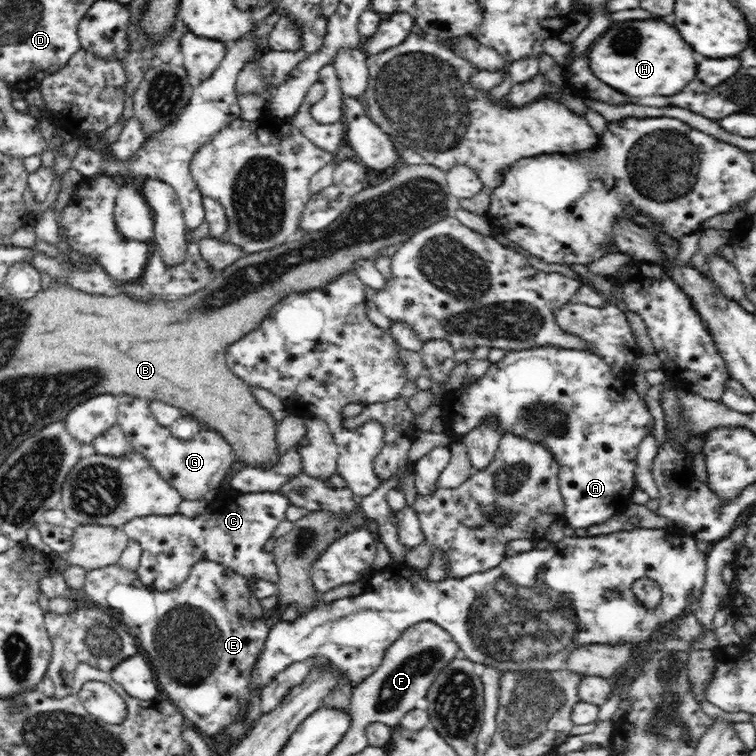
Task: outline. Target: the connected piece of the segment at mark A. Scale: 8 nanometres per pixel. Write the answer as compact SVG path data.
M554 346L546 347L536 347L526 350L518 351L507 351L502 360L498 362L491 363L486 374L482 377L482 380L472 383L472 386L466 390L466 392L456 392L454 394L450 393L448 400L446 400L446 416L448 418L443 418L444 422L444 432L448 436L451 434L466 434L470 430L474 429L478 423L481 423L488 415L496 417L496 420L500 421L500 430L502 434L512 431L520 436L530 438L532 440L540 440L550 451L552 451L555 460L560 464L560 470L558 473L558 490L560 496L565 502L565 514L563 516L563 521L571 528L578 532L582 532L587 526L598 525L601 522L607 521L610 517L619 516L620 512L625 512L627 506L631 503L632 491L636 487L634 483L634 478L632 477L634 472L635 458L636 458L636 448L640 444L640 440L644 438L649 432L653 432L654 419L646 405L644 405L644 400L640 399L640 396L636 394L633 389L632 380L625 380L622 376L616 376L612 374L611 366L605 360L593 353L591 350L584 349L562 349Z

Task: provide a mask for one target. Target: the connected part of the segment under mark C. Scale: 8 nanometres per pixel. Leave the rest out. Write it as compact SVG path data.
M233 490L231 493L217 492L210 497L206 510L199 516L188 518L180 513L170 516L152 515L132 518L121 528L128 535L129 540L138 542L140 559L137 568L142 583L156 590L170 590L176 588L190 573L196 562L218 561L242 576L257 575L277 582L278 573L274 557L264 551L264 544L272 531L285 520L284 512L290 505L287 498L279 492L250 492L240 493Z

